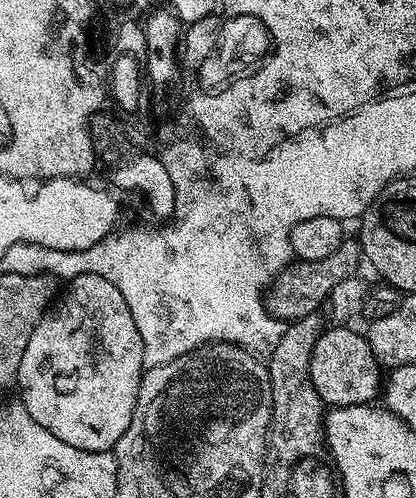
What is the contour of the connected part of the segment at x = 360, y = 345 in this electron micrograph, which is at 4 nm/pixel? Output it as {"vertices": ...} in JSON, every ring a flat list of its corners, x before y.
{"vertices":[[335,324,324,329,309,360,309,376,313,388,324,404,331,408,374,403,378,394,380,397,381,387,385,382,384,371,375,359,373,348,367,343,366,337,360,331,358,334,351,329,355,328,347,324]]}

